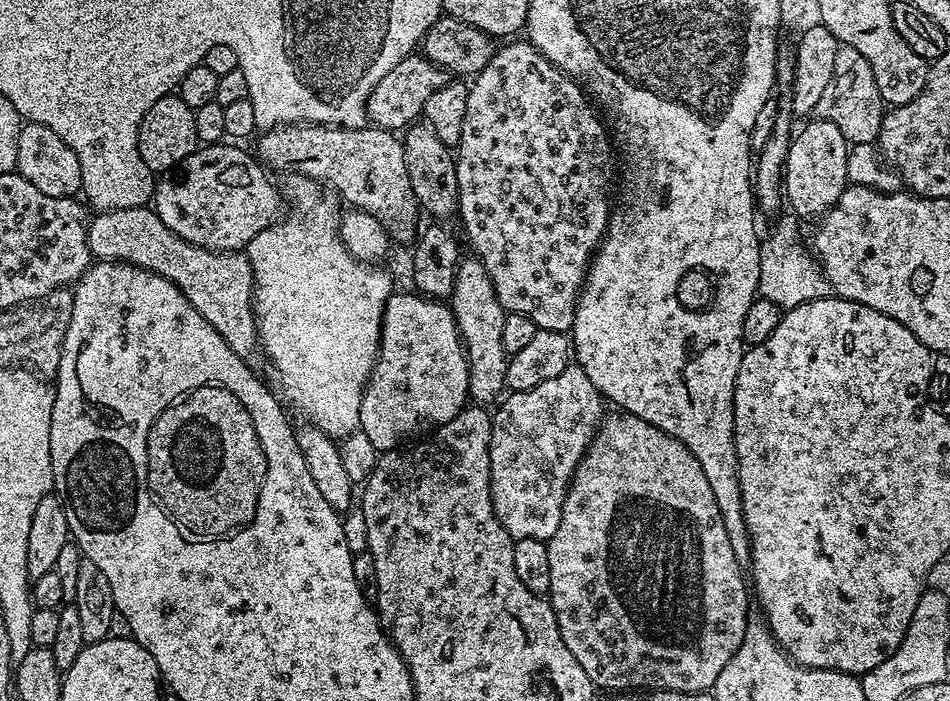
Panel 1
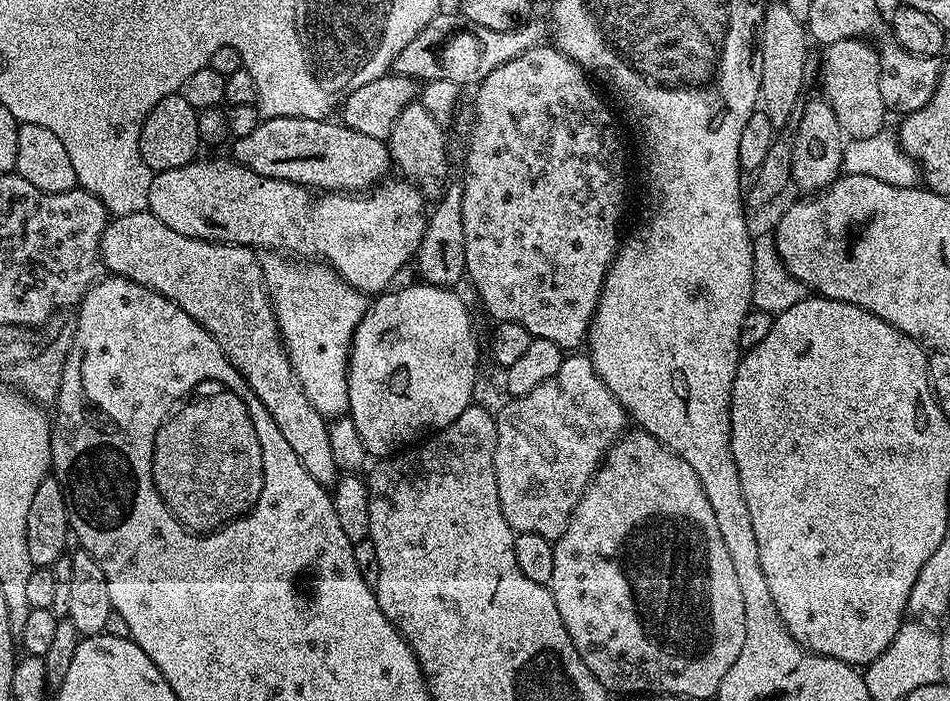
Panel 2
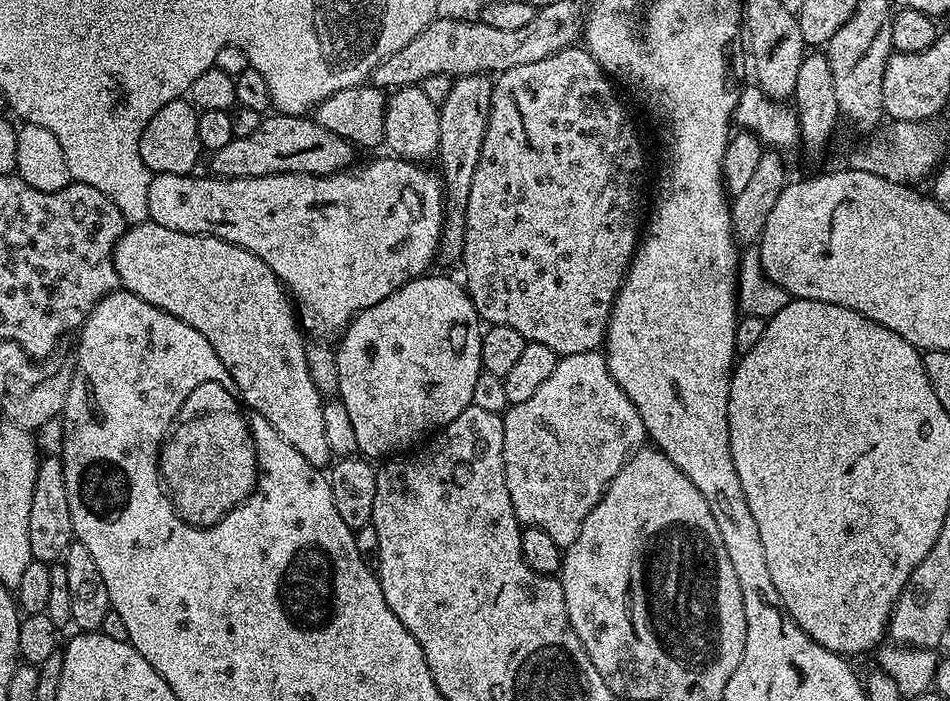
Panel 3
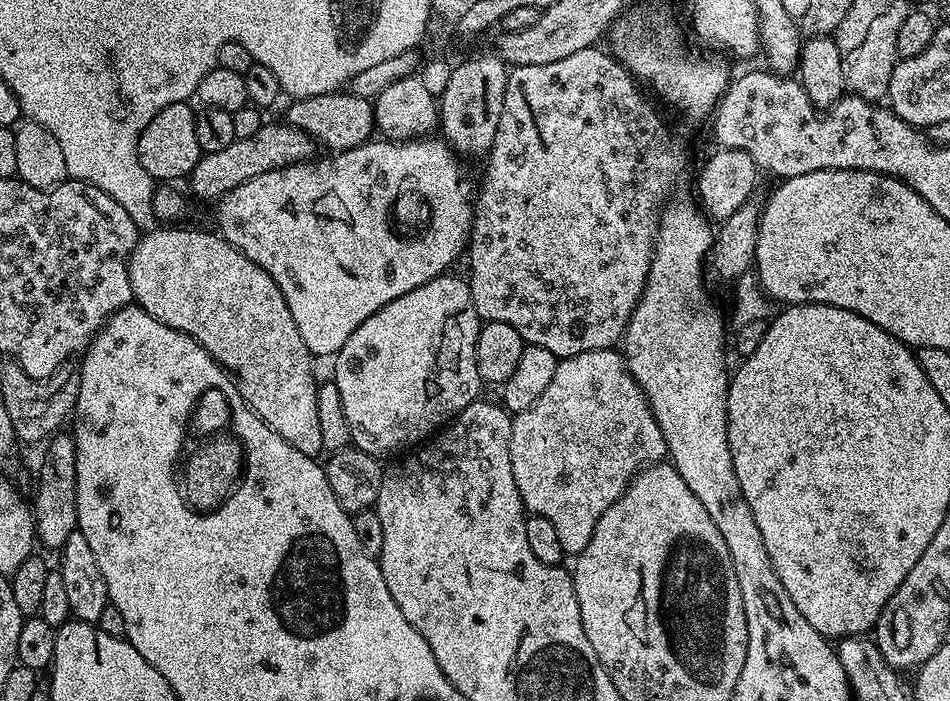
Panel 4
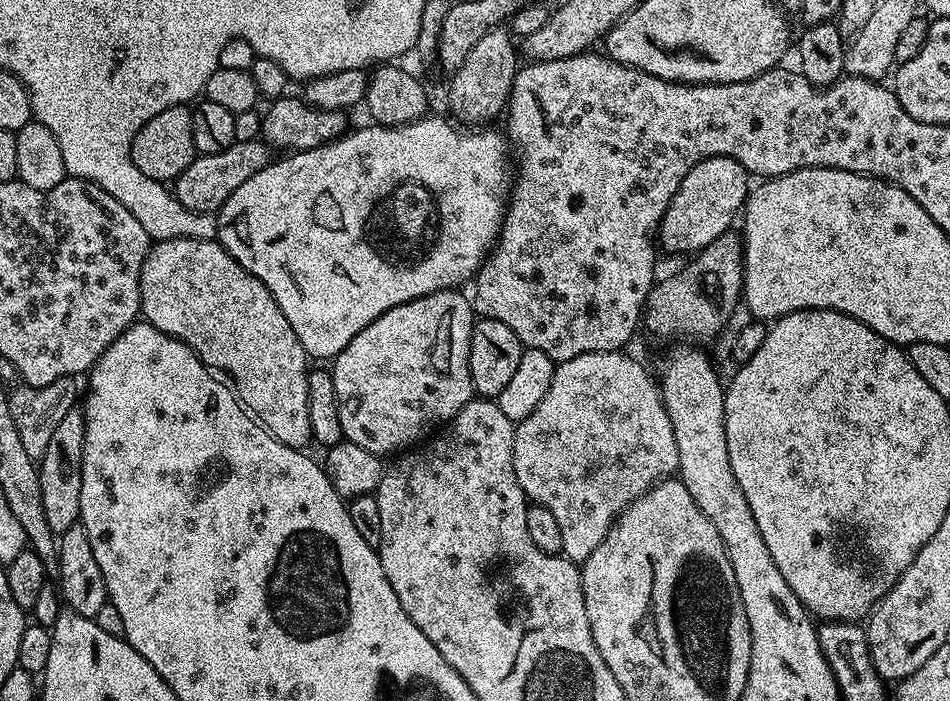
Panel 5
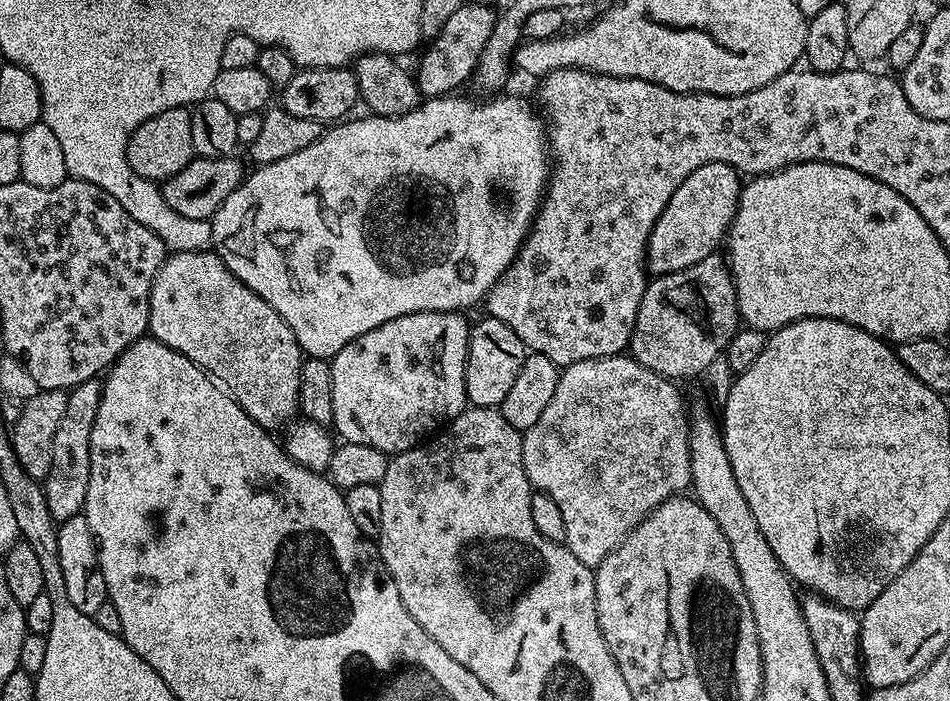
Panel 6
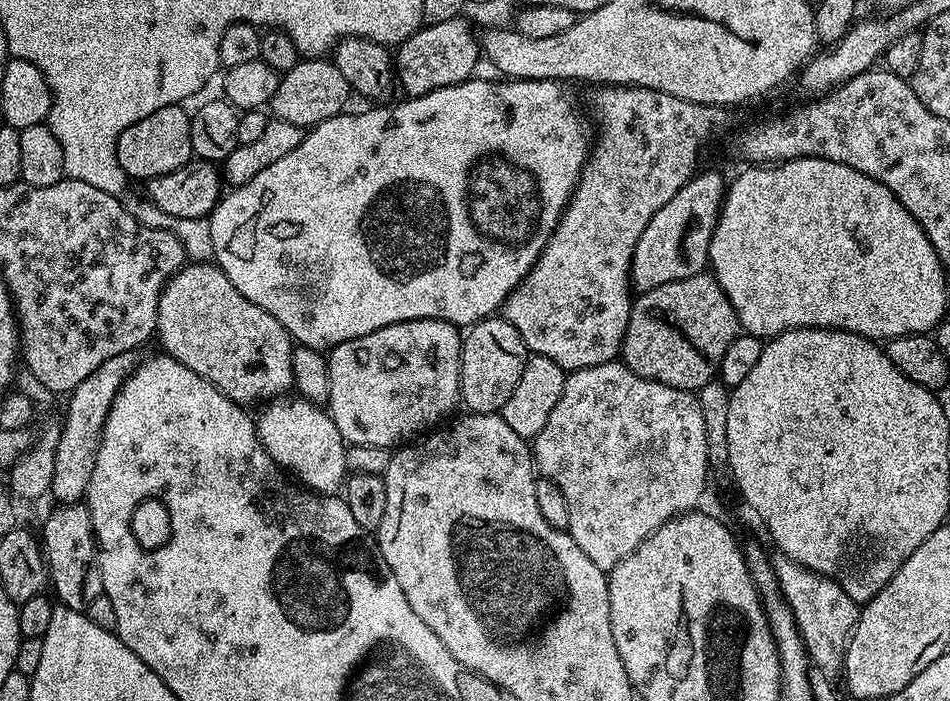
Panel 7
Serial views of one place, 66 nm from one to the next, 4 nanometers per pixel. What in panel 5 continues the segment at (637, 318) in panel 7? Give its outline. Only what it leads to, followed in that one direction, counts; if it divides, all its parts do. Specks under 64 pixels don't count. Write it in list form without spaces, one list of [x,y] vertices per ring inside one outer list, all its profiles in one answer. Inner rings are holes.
[[[728,229],[701,248],[685,268],[664,281],[653,283],[652,293],[642,313],[643,331],[660,340],[691,342],[700,346],[719,335],[733,310],[738,307],[744,289],[744,241],[735,229]]]

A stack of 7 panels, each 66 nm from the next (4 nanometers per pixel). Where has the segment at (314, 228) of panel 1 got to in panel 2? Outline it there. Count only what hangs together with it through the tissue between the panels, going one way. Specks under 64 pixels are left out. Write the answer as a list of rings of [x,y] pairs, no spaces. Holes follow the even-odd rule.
[[[268,254],[262,263],[264,285],[272,299],[280,339],[284,341],[306,398],[310,398],[314,410],[326,418],[345,415],[348,411],[350,353],[356,329],[368,312],[369,297],[352,288],[323,262],[301,262],[284,254]]]

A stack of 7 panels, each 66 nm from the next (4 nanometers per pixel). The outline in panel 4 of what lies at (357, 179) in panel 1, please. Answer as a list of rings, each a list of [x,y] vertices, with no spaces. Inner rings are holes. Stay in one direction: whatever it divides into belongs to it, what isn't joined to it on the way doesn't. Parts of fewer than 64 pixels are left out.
[[[287,122],[281,124],[264,123],[251,138],[236,138],[223,150],[214,150],[201,155],[192,166],[192,192],[200,200],[219,201],[220,197],[234,190],[242,182],[250,178],[258,178],[258,174],[266,174],[275,168],[284,168],[288,164],[299,164],[301,160],[313,159],[314,141],[302,130],[293,128]]]

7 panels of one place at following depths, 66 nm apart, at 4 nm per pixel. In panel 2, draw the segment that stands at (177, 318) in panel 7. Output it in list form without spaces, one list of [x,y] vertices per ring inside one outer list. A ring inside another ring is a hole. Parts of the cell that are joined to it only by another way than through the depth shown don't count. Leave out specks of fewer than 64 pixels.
[[[146,211],[118,216],[109,222],[100,243],[100,254],[103,267],[111,275],[133,280],[135,284],[162,294],[167,300],[186,310],[186,314],[190,314],[194,322],[201,324],[212,335],[214,342],[218,342],[226,358],[230,358],[238,374],[242,374],[250,390],[254,390],[258,402],[262,402],[262,406],[270,410],[274,422],[278,422],[278,430],[282,430],[286,442],[290,442],[302,466],[310,470],[310,478],[325,486],[336,483],[338,469],[334,462],[334,450],[330,446],[329,421],[318,410],[314,410],[310,398],[306,398],[294,374],[284,341],[280,339],[280,327],[272,309],[272,299],[264,285],[264,266],[261,257],[253,249],[246,244],[218,244],[178,234],[178,230],[170,230],[166,222]]]

